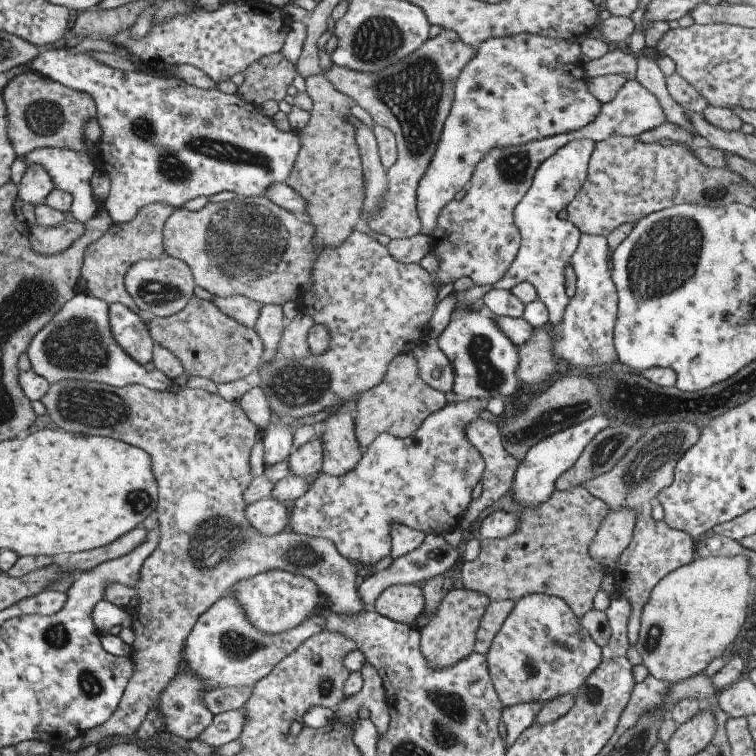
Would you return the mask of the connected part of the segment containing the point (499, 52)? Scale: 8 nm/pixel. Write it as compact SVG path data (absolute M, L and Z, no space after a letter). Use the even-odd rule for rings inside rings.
M521 33L515 37L501 37L493 38L483 41L475 50L473 58L461 69L461 72L456 78L453 85L453 100L444 120L442 131L432 154L431 160L425 169L425 172L420 176L418 185L416 186L416 209L420 220L421 234L428 234L434 229L437 215L439 211L453 199L455 192L466 188L471 178L474 166L479 162L479 159L483 156L485 151L488 151L491 147L506 147L517 146L535 139L545 138L551 135L560 135L563 133L570 133L580 128L583 128L586 124L593 122L600 113L600 102L591 96L591 93L586 87L586 77L584 76L583 66L579 63L575 63L575 56L580 53L579 40L563 40L552 39L549 37L542 37L541 35L530 35L527 33Z

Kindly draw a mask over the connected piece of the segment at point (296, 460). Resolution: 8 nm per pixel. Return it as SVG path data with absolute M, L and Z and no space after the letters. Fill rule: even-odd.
M320 437L313 438L308 443L302 444L300 447L293 449L288 454L287 466L292 472L291 475L296 477L313 476L322 470L322 446Z

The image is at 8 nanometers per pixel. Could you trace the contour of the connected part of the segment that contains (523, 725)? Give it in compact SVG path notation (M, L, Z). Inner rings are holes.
M545 703L520 704L502 709L500 713L505 725L504 747L506 750L514 744L519 734L525 732L543 704Z

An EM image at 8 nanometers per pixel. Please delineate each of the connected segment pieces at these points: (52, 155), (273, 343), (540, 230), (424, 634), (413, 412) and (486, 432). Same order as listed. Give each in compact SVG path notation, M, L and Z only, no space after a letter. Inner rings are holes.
M41 147L33 149L23 157L26 162L26 169L17 186L17 196L21 200L35 206L43 203L52 188L57 187L72 196L68 213L71 218L77 219L83 224L88 218L91 218L91 215L96 213L98 206L101 205L102 195L91 190L90 180L96 167L87 153L74 151L70 148Z
M267 303L260 306L255 324L252 326L264 344L260 364L275 358L271 357L271 353L276 350L286 321L282 313L282 305Z
M591 139L568 140L560 146L549 158L546 158L534 172L532 181L523 198L513 209L513 222L520 232L520 245L511 264L504 270L503 276L496 283L475 285L465 291L452 291L436 304L433 314L427 323L427 335L436 339L447 325L452 309L459 303L473 303L491 289L509 290L519 282L527 281L533 286L537 299L541 300L548 310L546 327L557 327L562 321L564 308L568 298L565 295L565 278L563 268L570 262L580 235L579 230L567 219L563 220L560 213L568 202L579 194L579 189L586 180L588 160L594 149Z
M452 588L442 597L429 622L418 631L420 651L432 669L451 666L474 650L480 618L491 602L486 594L466 588Z
M411 352L395 355L388 364L380 384L364 390L352 404L353 432L361 452L381 433L387 433L398 439L410 437L419 425L435 411L445 406L445 396L427 386L420 378L416 362Z
M477 417L465 424L462 428L467 442L482 456L484 469L481 473L480 481L477 482L477 484L473 486L473 490L471 490L472 501L468 504L457 526L455 526L459 528L461 532L471 527L474 521L483 518L483 516L490 513L492 510L501 509L515 512L520 509L520 501L517 496L510 491L508 492L518 462L503 448L498 427L499 425L492 421Z

